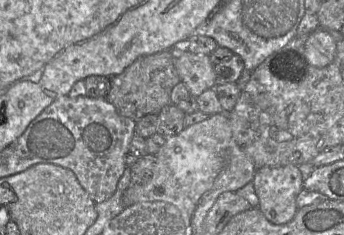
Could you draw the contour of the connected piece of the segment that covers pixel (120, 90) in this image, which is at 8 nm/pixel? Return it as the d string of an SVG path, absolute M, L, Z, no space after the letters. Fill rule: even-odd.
M166 50L136 59L122 73L111 78L111 87L106 99L112 103L120 116L134 121L147 114L158 114L171 103L170 93L180 82L175 68L175 50Z

